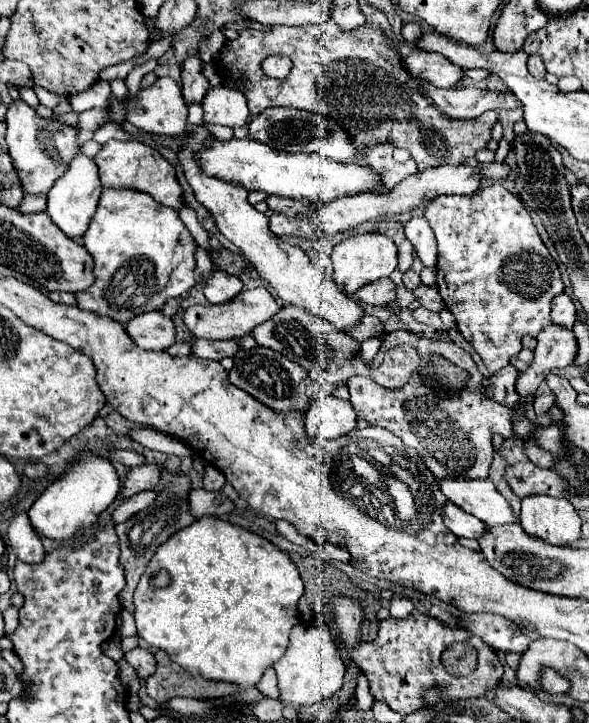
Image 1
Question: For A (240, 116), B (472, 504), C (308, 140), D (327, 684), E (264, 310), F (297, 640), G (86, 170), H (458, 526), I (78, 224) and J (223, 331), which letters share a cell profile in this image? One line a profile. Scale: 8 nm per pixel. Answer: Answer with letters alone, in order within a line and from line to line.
A
B
C
D F
E J
G I
H

